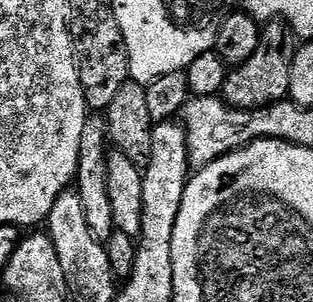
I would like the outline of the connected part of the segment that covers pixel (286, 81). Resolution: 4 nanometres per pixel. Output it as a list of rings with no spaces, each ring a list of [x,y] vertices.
[[[269,21],[264,24],[259,49],[243,61],[243,65],[232,68],[225,76],[221,87],[220,98],[231,107],[240,111],[258,111],[261,107],[270,107],[273,103],[282,102],[288,96],[291,85],[291,65],[293,55],[297,52],[293,30],[280,21]]]

